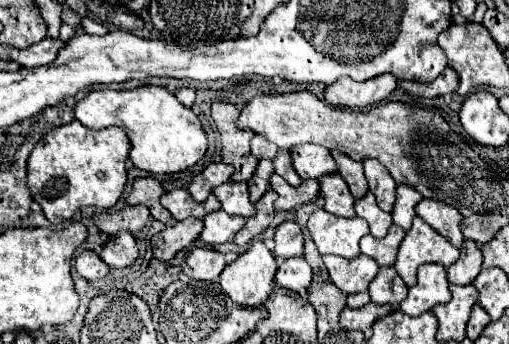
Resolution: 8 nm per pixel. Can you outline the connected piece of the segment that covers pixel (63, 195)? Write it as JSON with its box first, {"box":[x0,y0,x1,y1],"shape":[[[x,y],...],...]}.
{"box":[28,120,132,226],"shape":[[[74,120],[72,124],[50,130],[36,144],[36,148],[32,150],[32,154],[28,158],[28,188],[32,192],[32,198],[42,206],[50,224],[58,226],[58,224],[70,220],[76,210],[86,208],[86,206],[94,206],[100,210],[114,208],[118,198],[122,196],[126,180],[128,180],[126,160],[128,160],[130,148],[132,148],[130,140],[128,140],[128,136],[124,136],[124,132],[120,128],[90,130],[90,128],[84,128],[78,120]]]}

